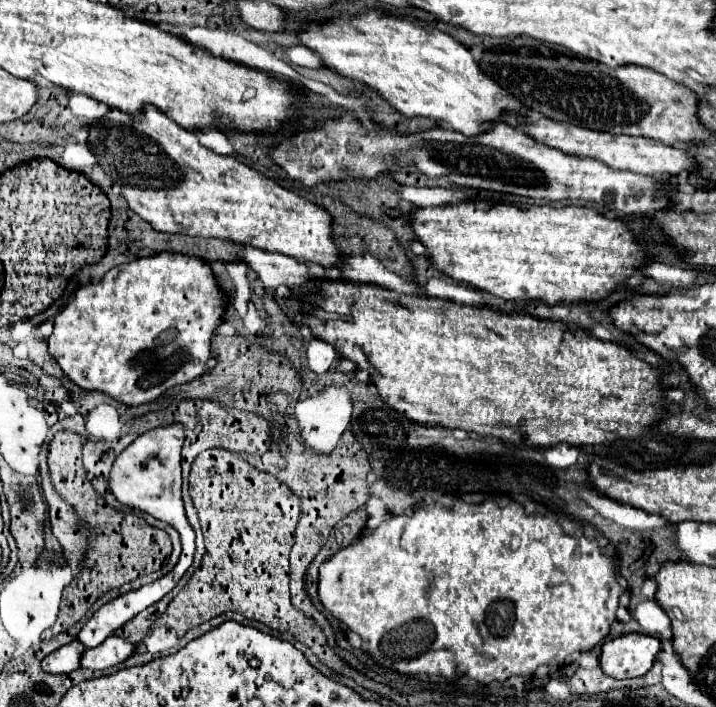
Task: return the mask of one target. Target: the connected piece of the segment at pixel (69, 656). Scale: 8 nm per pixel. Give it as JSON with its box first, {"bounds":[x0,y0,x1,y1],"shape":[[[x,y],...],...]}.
{"bounds":[43,640,85,674],"shape":[[[73,640],[69,644],[65,644],[63,648],[51,652],[45,660],[43,660],[43,670],[51,672],[51,674],[67,674],[77,670],[81,664],[81,656],[83,656],[85,648],[83,644],[79,644],[79,640]]]}

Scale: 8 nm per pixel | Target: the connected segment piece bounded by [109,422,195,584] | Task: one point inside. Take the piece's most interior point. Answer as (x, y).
(147, 475)

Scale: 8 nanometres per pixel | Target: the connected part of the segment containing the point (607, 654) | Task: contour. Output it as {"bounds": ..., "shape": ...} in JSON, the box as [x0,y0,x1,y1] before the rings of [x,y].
{"bounds":[601,634,659,678],"shape":[[[623,634],[603,644],[601,668],[611,678],[637,678],[651,670],[659,654],[659,638],[647,634]]]}

